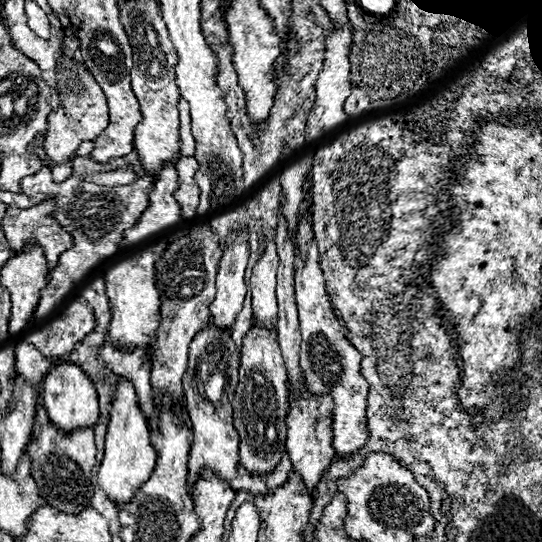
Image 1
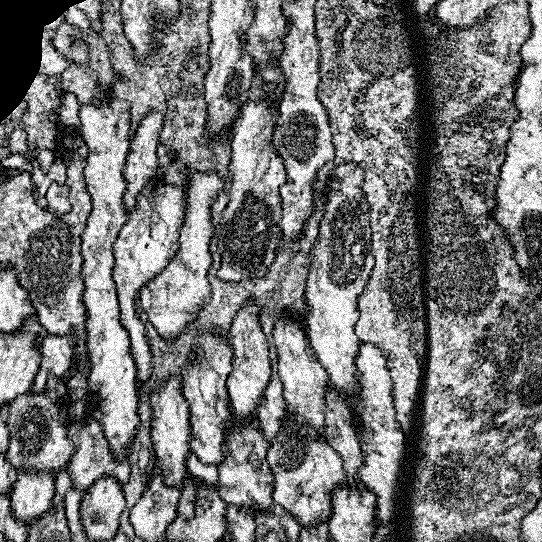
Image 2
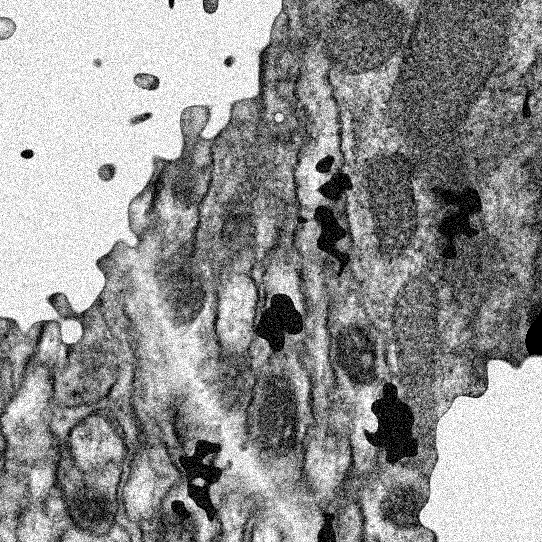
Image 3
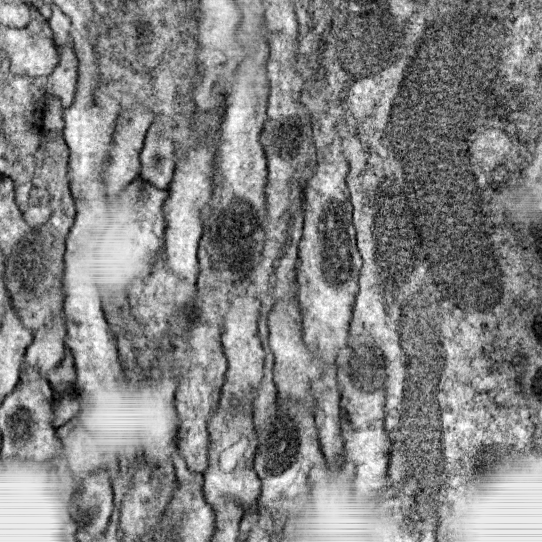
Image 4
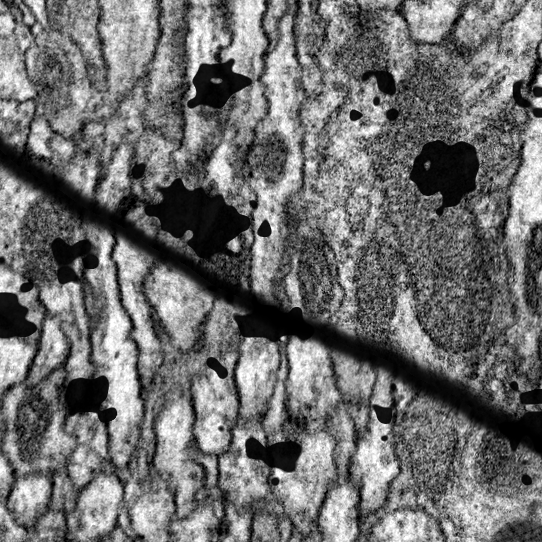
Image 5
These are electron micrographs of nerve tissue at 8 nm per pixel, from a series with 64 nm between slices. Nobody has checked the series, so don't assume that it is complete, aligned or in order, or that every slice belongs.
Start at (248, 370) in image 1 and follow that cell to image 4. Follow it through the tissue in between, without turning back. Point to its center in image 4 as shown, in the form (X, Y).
(289, 453)

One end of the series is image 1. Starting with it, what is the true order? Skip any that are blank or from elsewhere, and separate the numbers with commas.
1, 3, 4, 2, 5

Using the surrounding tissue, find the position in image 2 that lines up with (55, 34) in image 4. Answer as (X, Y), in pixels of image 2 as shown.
(70, 31)

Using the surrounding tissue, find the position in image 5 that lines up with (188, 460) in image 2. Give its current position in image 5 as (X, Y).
(188, 448)

